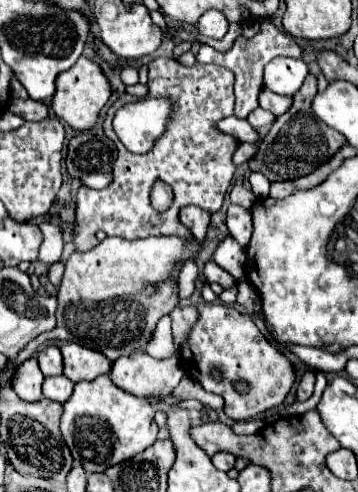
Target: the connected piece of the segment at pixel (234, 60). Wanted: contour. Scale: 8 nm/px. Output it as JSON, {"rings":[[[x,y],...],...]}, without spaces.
{"rings":[[[268,22],[268,24],[262,24],[260,32],[250,40],[246,40],[244,36],[238,36],[234,40],[234,46],[230,50],[226,50],[226,52],[218,52],[212,46],[202,44],[196,60],[198,62],[208,62],[208,64],[220,64],[220,66],[226,66],[228,70],[234,72],[234,114],[238,118],[246,118],[258,106],[258,94],[260,94],[260,88],[262,88],[262,70],[264,70],[266,62],[270,62],[276,56],[300,56],[300,54],[302,54],[302,50],[292,40],[292,36],[280,32],[278,28],[274,28]]]}

